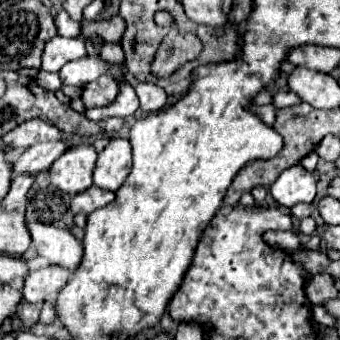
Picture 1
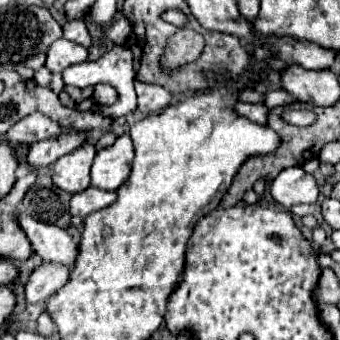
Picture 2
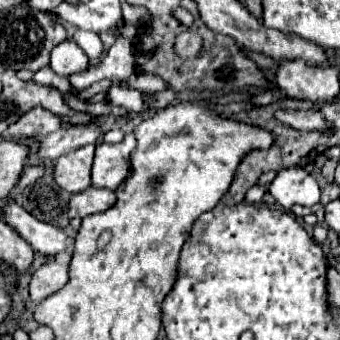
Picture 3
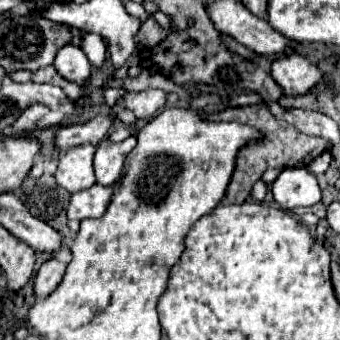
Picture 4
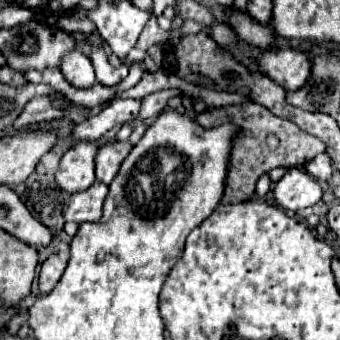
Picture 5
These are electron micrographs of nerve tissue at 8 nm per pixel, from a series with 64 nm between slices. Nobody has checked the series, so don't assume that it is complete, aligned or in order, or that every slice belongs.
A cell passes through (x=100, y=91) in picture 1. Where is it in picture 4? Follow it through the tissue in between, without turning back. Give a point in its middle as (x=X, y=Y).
(x=144, y=105)

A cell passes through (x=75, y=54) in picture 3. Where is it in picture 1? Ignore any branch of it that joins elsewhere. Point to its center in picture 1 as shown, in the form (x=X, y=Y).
(x=60, y=52)

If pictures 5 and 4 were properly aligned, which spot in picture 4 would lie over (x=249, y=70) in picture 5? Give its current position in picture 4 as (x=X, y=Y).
(x=249, y=70)

